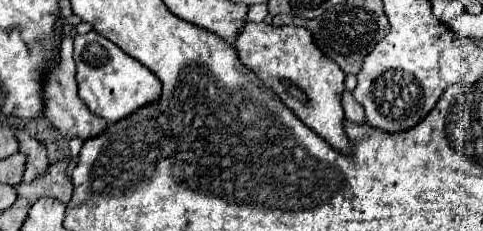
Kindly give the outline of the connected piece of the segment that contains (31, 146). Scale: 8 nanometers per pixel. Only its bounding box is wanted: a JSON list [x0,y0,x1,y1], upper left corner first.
[16,131,50,183]

